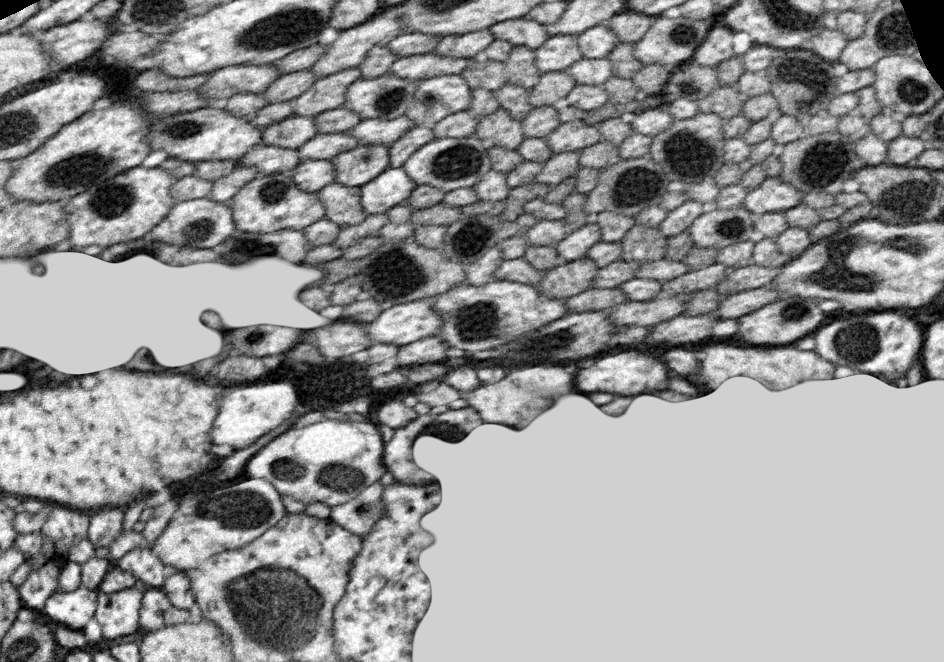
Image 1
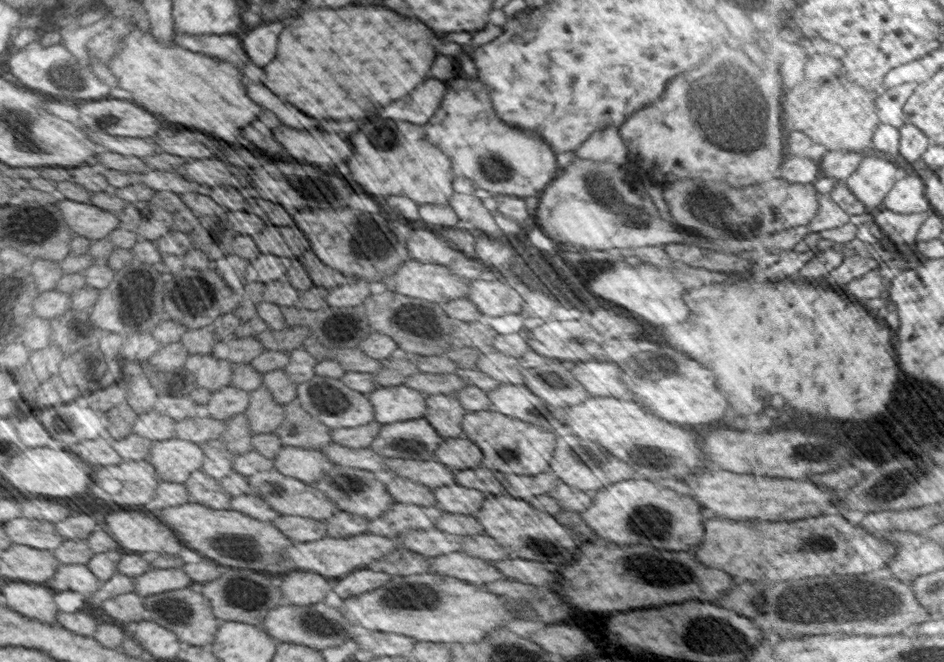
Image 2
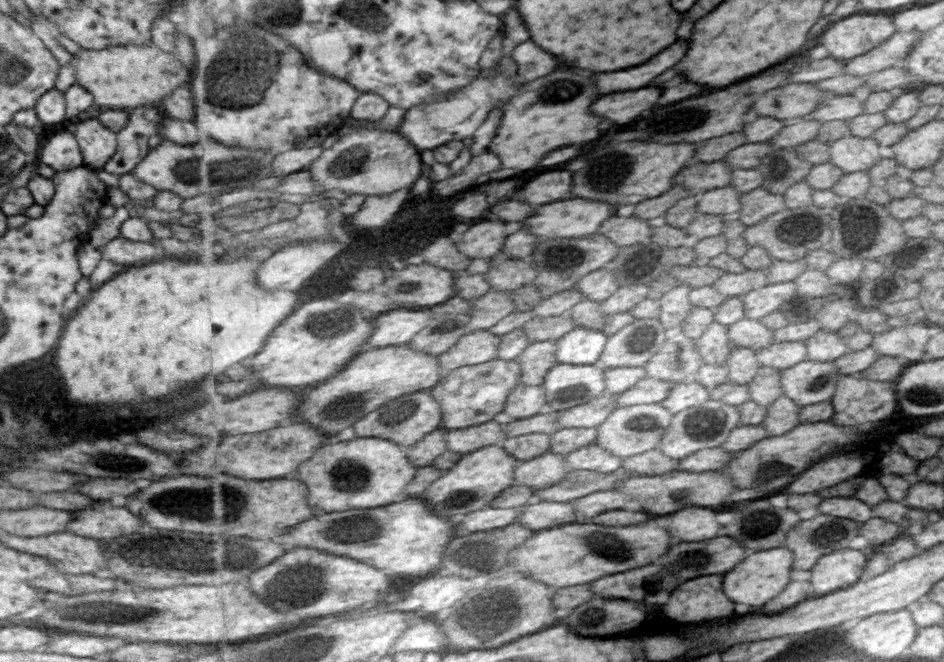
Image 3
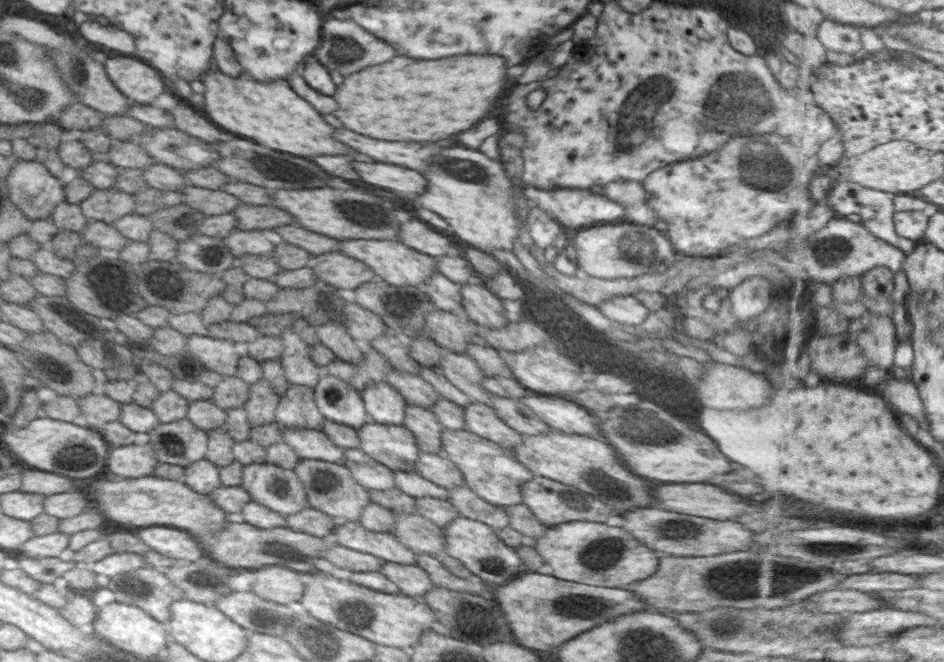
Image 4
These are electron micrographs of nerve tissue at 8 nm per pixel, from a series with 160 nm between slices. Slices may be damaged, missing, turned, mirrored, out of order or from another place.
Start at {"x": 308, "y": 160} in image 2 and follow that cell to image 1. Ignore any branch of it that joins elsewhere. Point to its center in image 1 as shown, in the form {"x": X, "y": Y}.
{"x": 633, "y": 371}

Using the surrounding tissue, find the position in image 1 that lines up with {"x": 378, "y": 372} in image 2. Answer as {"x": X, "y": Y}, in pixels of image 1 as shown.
{"x": 432, "y": 208}

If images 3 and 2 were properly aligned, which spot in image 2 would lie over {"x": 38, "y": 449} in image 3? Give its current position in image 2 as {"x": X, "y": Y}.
{"x": 932, "y": 482}

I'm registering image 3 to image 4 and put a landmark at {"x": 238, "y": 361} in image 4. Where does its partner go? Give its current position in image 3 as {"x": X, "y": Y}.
{"x": 755, "y": 304}

